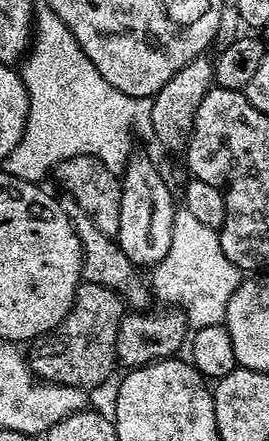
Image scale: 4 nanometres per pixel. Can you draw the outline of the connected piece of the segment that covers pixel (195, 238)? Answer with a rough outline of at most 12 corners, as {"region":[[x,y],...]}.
{"region":[[174,214],[152,293],[191,326],[225,322],[243,281],[219,230]]}

